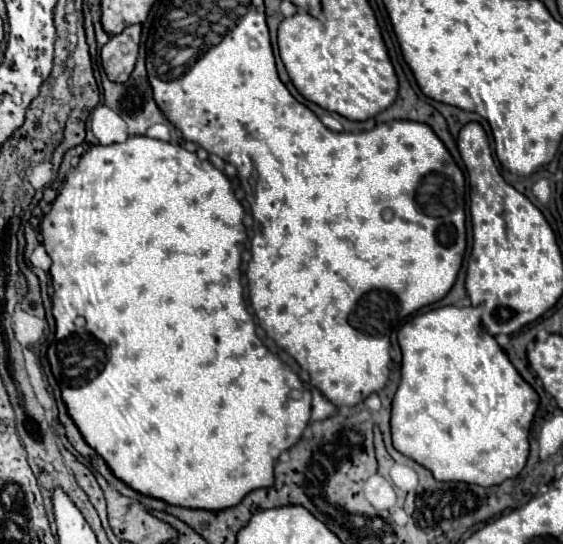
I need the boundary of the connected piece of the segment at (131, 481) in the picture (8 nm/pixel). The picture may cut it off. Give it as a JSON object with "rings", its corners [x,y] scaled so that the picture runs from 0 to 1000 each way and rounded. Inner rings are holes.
{"rings":[[[229,250],[215,265],[165,268],[155,276],[126,327],[115,331],[112,349],[91,379],[91,390],[76,397],[73,434],[83,467],[91,471],[91,526],[94,526],[94,585],[98,621],[83,640],[83,662],[91,684],[108,713],[108,732],[119,746],[126,772],[137,779],[147,809],[187,846],[197,868],[229,897],[290,919],[304,930],[393,938],[425,926],[446,901],[485,893],[485,857],[499,831],[513,827],[538,798],[552,761],[552,724],[538,717],[531,691],[503,669],[485,647],[478,647],[453,614],[453,596],[432,555],[428,526],[428,463],[435,456],[435,386],[421,371],[407,331],[371,294],[353,294],[350,283],[332,279],[318,265],[272,257],[261,250]],[[147,581],[155,599],[144,621],[130,588]],[[169,640],[183,647],[172,654]],[[250,772],[279,772],[279,794],[250,794]]]}

